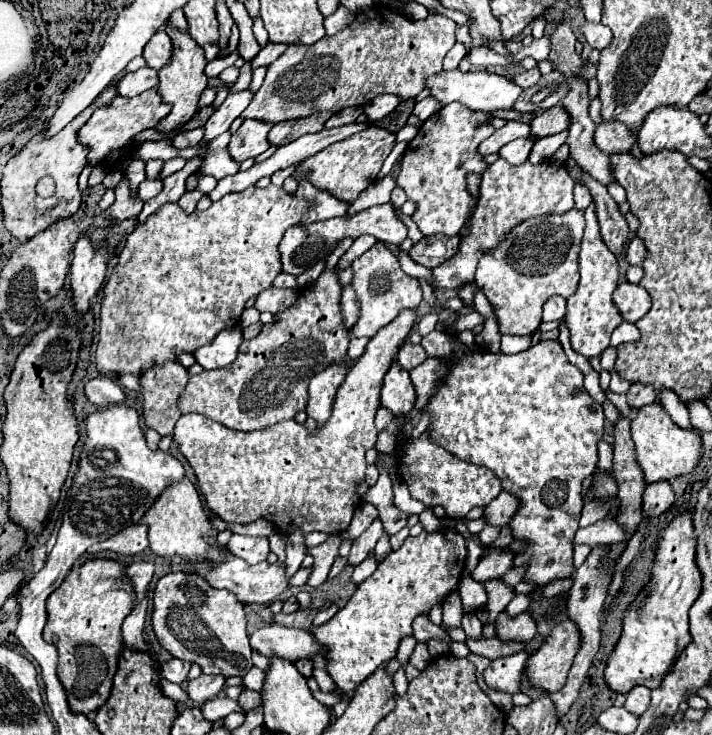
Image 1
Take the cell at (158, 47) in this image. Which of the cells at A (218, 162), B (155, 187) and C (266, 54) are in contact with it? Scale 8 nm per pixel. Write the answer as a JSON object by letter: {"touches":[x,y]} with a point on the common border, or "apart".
{"A":"apart","B":"apart","C":"apart"}

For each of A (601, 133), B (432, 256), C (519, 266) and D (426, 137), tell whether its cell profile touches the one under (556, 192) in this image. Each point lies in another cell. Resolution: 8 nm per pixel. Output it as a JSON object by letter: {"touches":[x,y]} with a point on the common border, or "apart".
{"A":"apart","B":{"touches":[451,257]},"C":{"touches":[513,229]},"D":{"touches":[473,209]}}

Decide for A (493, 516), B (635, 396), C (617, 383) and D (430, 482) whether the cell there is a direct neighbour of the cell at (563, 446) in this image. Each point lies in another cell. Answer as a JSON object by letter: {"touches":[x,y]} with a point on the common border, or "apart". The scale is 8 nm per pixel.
{"A":{"touches":[519,503]},"B":"apart","C":"apart","D":{"touches":[465,460]}}

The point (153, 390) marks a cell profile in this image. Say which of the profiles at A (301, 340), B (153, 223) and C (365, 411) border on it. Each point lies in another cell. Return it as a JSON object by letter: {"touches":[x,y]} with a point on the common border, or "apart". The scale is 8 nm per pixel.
{"A":{"touches":[179,395]},"B":{"touches":[157,365]},"C":{"touches":[175,424]}}

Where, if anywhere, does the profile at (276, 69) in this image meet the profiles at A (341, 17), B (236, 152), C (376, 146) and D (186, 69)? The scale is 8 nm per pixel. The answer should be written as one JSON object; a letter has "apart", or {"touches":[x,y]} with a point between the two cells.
{"A":{"touches":[342,28]},"B":{"touches":[260,119]},"C":"apart","D":"apart"}

